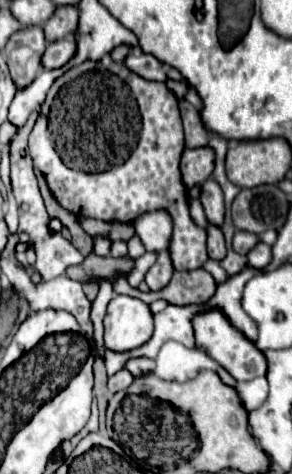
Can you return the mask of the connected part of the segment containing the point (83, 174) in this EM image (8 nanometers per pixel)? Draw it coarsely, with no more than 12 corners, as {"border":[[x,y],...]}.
{"border":[[120,66],[56,82],[28,150],[78,218],[168,210],[176,270],[188,214],[176,96]]}

